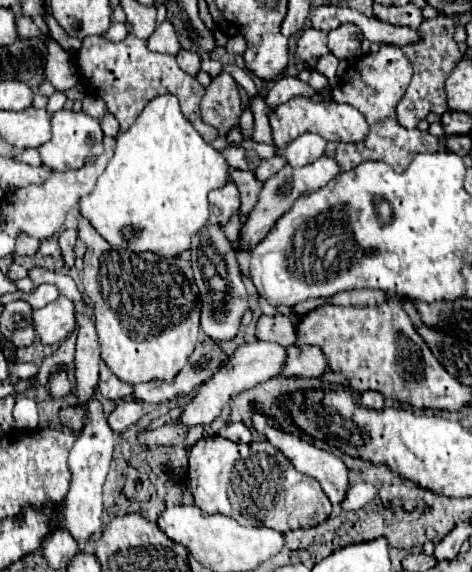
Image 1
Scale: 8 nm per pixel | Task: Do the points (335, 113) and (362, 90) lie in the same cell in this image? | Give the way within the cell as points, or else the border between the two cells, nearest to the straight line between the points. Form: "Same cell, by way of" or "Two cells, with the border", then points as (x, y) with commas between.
Two cells, with the border (328, 143), (361, 143), (367, 137), (370, 130), (365, 115), (358, 108), (351, 106), (351, 104), (329, 100)

